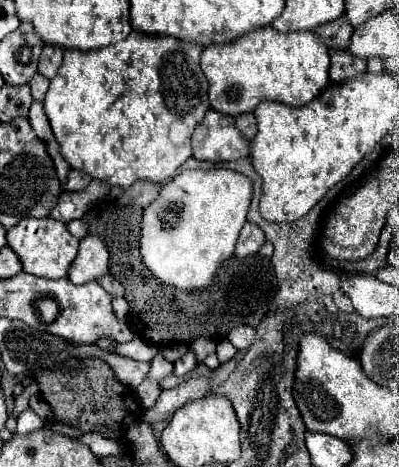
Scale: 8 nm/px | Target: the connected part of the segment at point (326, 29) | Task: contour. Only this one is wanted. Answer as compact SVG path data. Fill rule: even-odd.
M340 17L332 23L326 23L316 29L316 35L322 37L326 47L330 49L348 49L350 37L352 37L352 25L346 21L346 17Z

